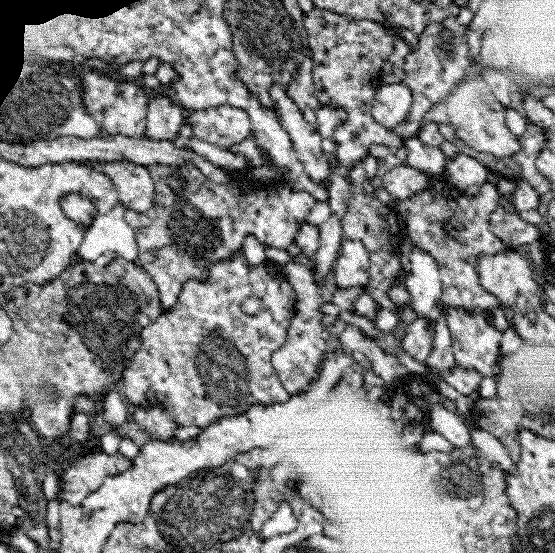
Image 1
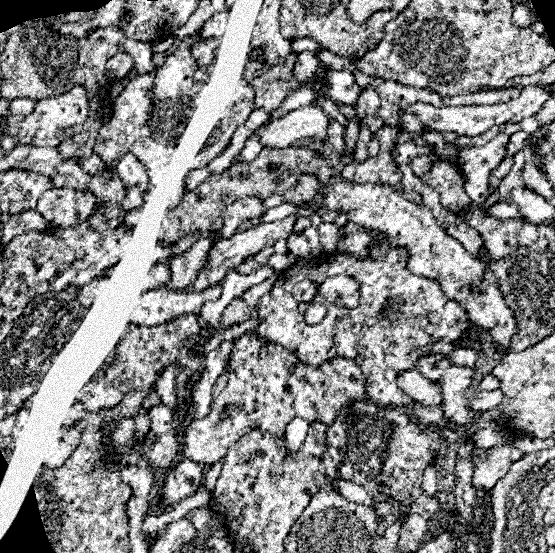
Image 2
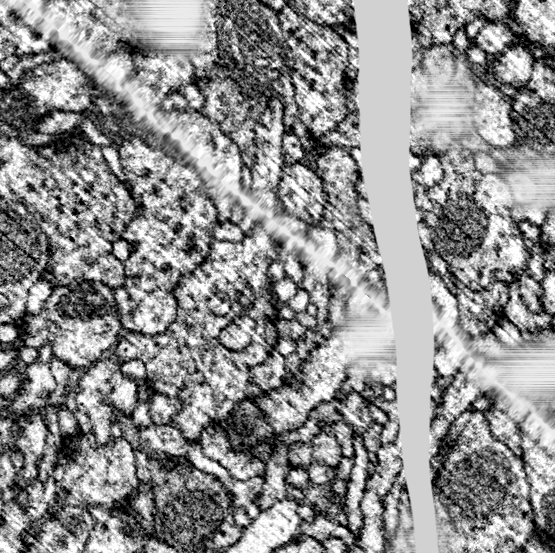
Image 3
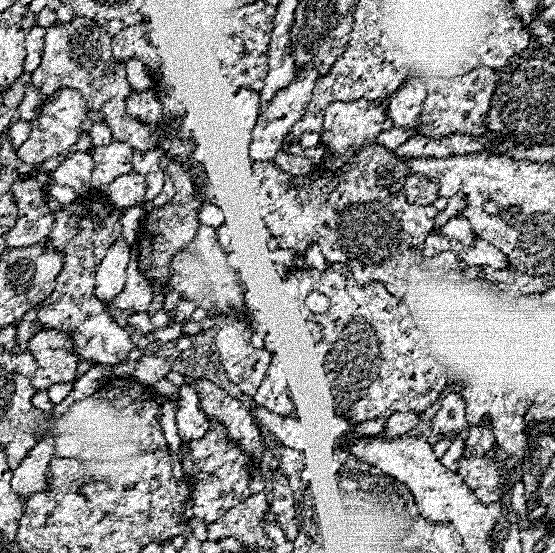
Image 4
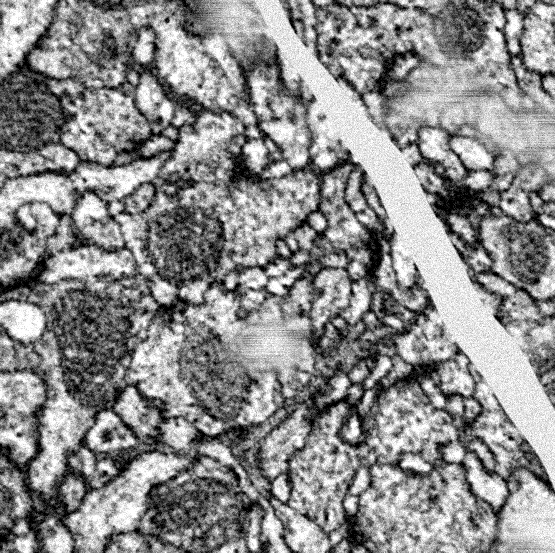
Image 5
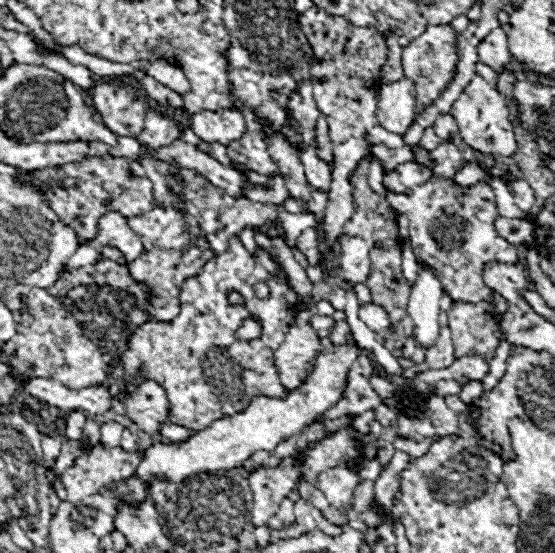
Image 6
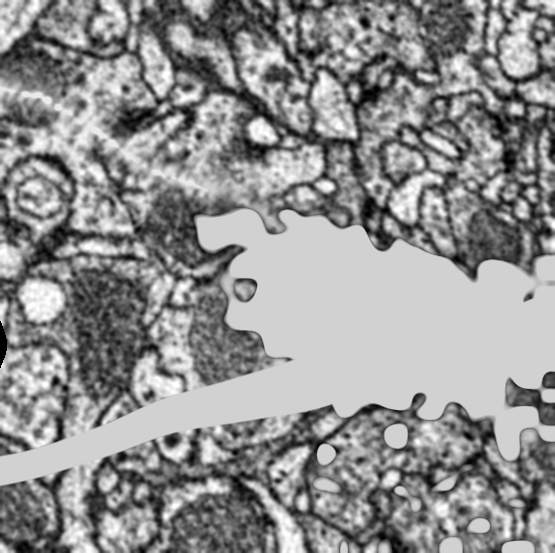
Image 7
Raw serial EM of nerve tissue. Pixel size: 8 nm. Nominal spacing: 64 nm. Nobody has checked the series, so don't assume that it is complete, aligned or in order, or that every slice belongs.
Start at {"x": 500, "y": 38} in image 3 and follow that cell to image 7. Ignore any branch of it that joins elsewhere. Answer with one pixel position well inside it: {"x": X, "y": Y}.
{"x": 496, "y": 22}

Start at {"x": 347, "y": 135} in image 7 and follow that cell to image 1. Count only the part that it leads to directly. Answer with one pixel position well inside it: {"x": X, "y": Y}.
{"x": 328, "y": 119}

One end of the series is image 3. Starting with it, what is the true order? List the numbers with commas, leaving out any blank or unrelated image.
3, 2, 6, 1, 4, 5, 7

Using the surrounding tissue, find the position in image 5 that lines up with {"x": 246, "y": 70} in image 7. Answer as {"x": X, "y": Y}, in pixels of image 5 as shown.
{"x": 245, "y": 86}

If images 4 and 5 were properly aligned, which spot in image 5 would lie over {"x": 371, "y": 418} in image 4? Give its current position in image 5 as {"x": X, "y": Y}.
{"x": 193, "y": 427}

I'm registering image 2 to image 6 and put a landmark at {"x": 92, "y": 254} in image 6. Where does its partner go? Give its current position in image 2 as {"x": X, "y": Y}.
{"x": 320, "y": 466}

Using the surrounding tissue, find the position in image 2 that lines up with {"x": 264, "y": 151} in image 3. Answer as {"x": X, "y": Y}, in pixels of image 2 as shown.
{"x": 173, "y": 307}

